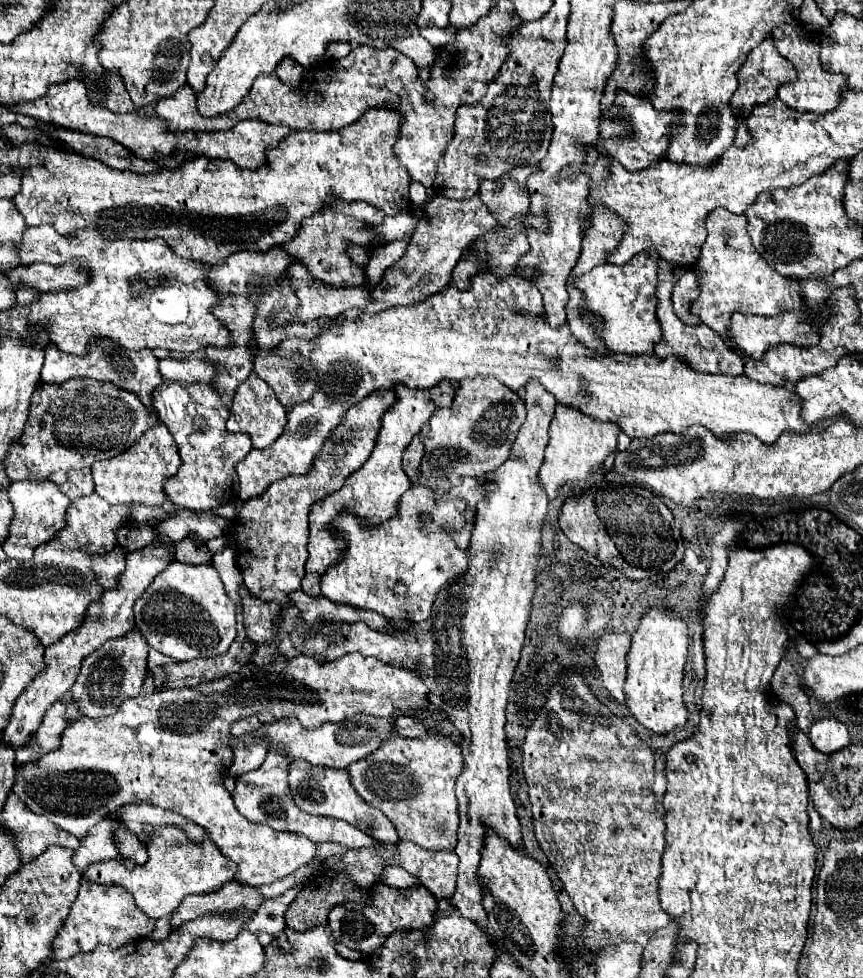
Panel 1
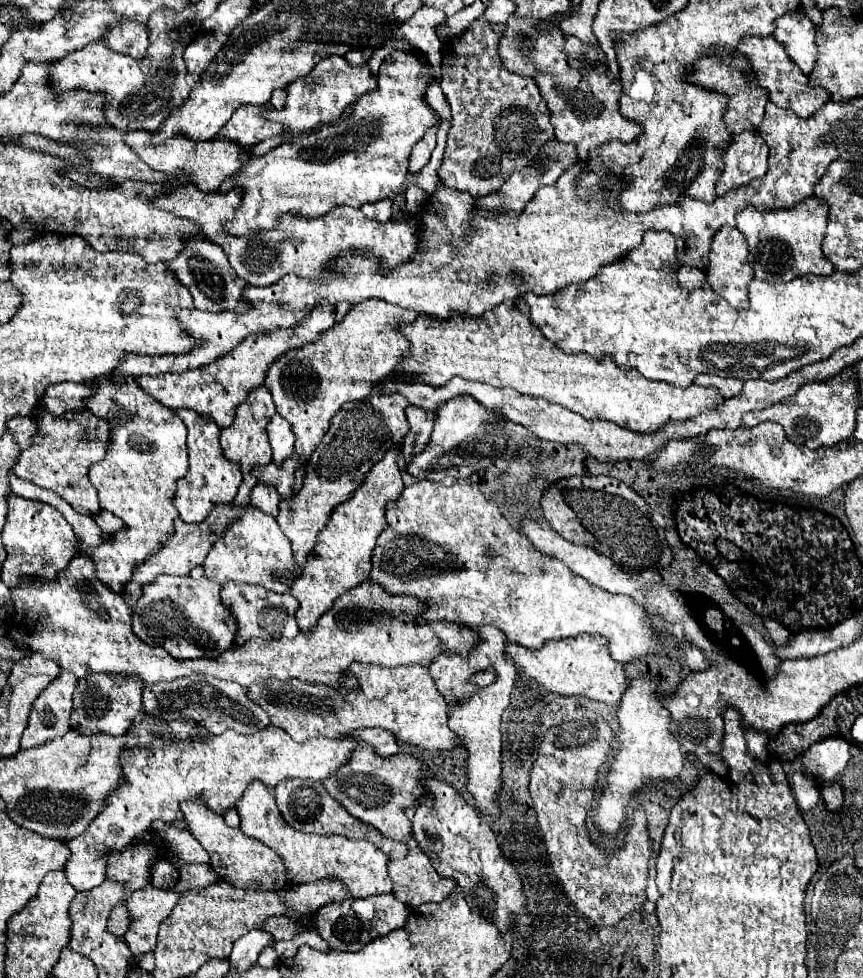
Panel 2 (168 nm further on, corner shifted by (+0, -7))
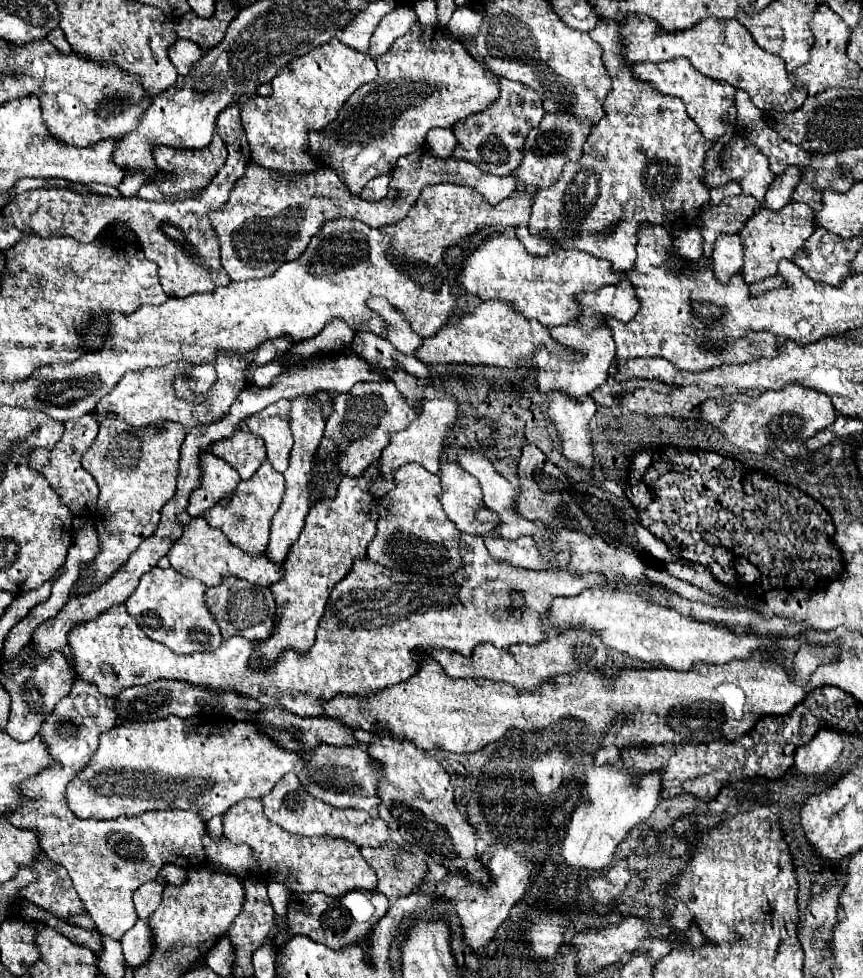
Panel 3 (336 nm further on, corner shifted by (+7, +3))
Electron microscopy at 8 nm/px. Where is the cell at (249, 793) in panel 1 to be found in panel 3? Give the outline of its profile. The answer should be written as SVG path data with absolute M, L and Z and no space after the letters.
M242 800L240 804L232 806L224 814L224 836L234 844L248 844L254 850L254 856L260 862L260 874L266 880L276 880L286 884L292 892L324 892L332 898L340 898L352 890L374 890L378 884L378 876L374 868L364 860L360 846L344 840L344 838L332 838L332 836L296 836L286 832L284 828L272 824L262 808L262 800Z

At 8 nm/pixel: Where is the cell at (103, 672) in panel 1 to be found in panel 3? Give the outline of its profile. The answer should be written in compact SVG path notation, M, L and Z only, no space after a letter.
M76 678L70 694L56 704L52 716L48 716L44 728L40 730L54 764L24 784L24 794L34 802L18 808L8 816L8 820L20 830L26 828L38 834L40 846L48 858L68 870L74 888L84 900L98 932L120 940L124 932L130 930L138 920L132 904L132 894L138 886L154 880L156 872L164 864L176 864L182 868L204 864L206 856L200 838L206 830L206 824L196 812L176 808L108 822L92 820L92 824L88 824L88 820L76 818L70 812L66 802L68 782L96 754L100 734L116 726L116 722L116 698L108 698L96 688L96 684Z

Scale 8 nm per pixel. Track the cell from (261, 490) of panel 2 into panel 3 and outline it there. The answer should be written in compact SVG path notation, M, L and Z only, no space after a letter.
M264 462L250 480L240 482L232 492L232 496L214 504L208 512L202 514L202 518L208 522L208 526L222 530L228 536L228 540L232 540L232 544L240 546L242 550L252 554L264 552L268 546L272 516L276 514L282 496L284 496L284 476L276 472L270 462Z

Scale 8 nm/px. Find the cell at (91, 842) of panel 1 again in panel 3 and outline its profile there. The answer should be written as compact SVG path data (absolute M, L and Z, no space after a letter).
M168 716L152 722L122 720L108 732L100 734L96 756L92 756L88 766L68 784L66 800L78 818L112 820L118 816L138 816L148 810L182 808L198 812L202 820L210 820L214 814L224 814L244 798L266 796L286 772L304 762L308 760L302 750L286 750L278 746L258 728L258 724L252 722L236 722L226 716Z

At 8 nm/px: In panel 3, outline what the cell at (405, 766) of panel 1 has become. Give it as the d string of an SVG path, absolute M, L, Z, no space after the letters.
M320 744L314 750L308 752L308 766L302 768L298 774L300 782L308 792L312 792L316 798L324 800L330 806L336 808L354 808L354 810L364 810L372 818L378 818L378 782L382 780L384 772L378 768L368 752L360 746L330 746L330 744Z

